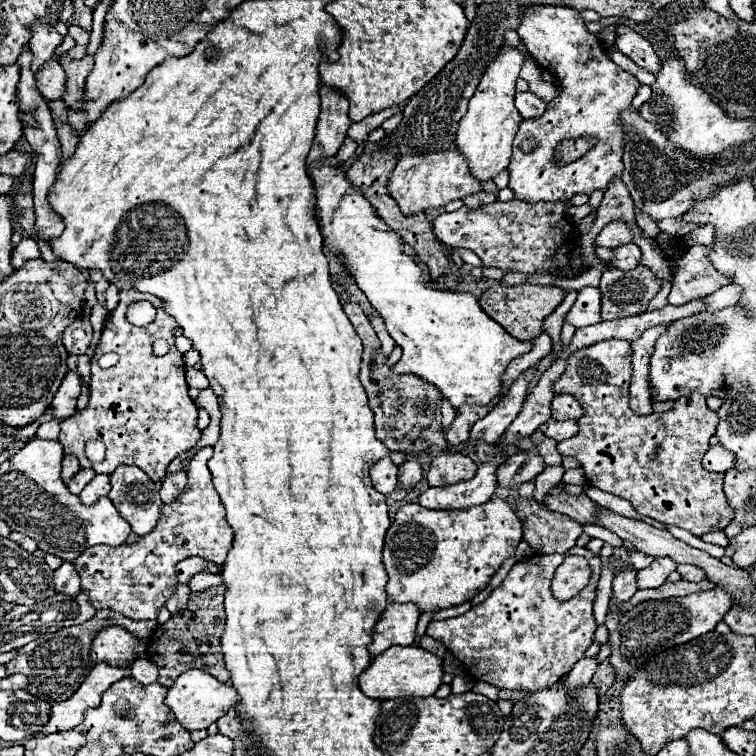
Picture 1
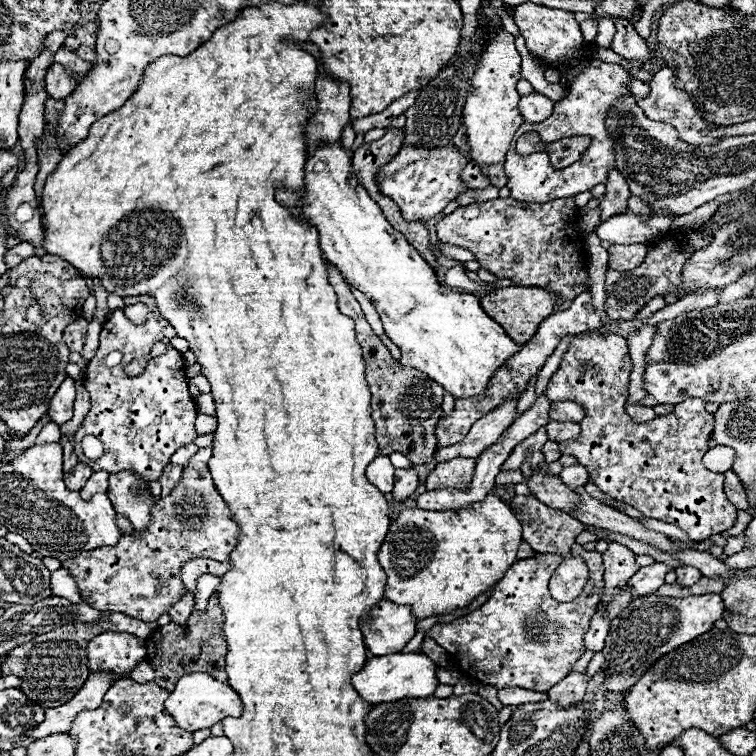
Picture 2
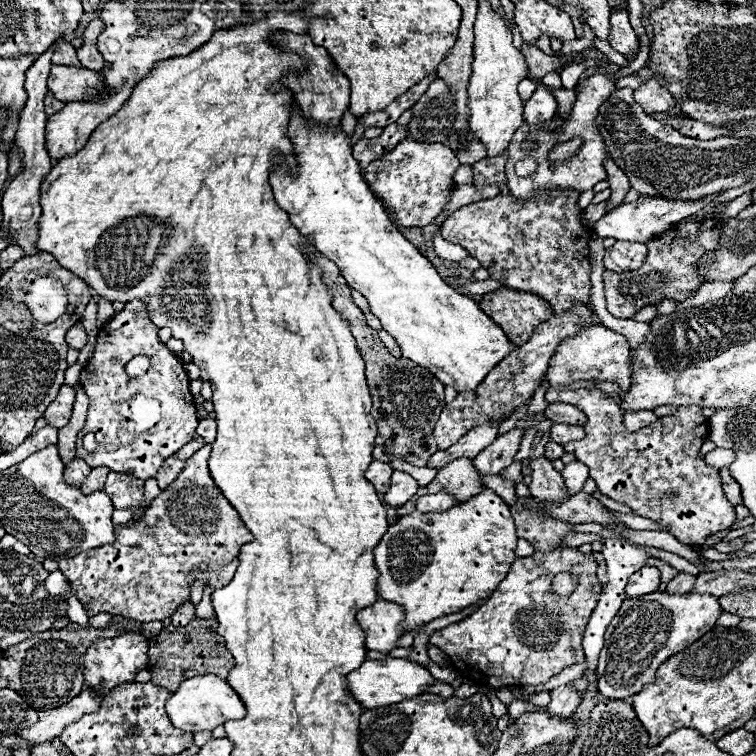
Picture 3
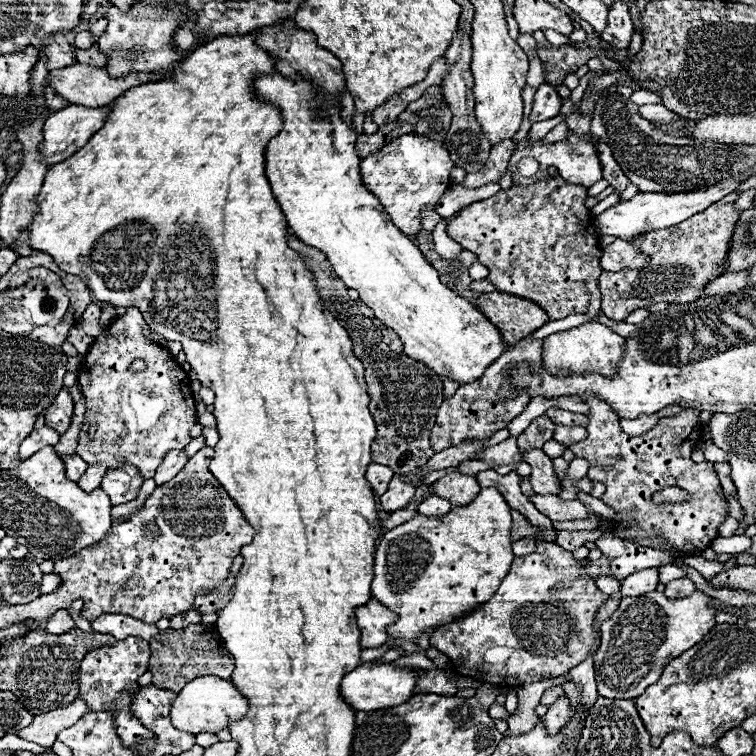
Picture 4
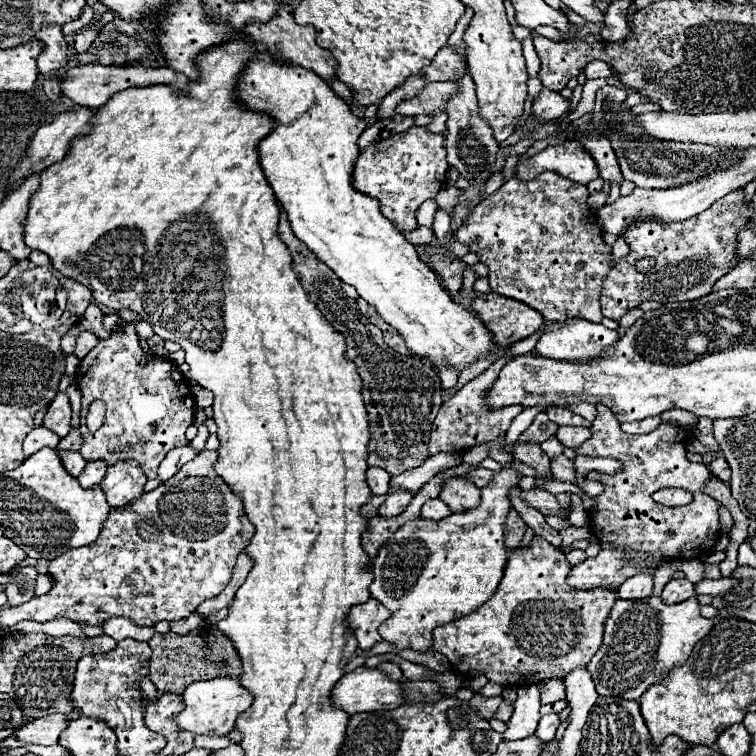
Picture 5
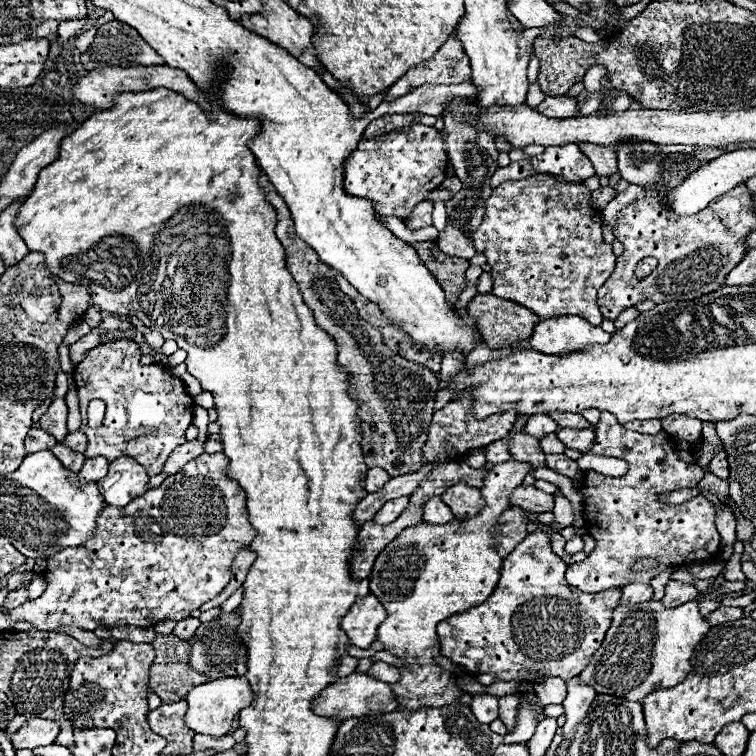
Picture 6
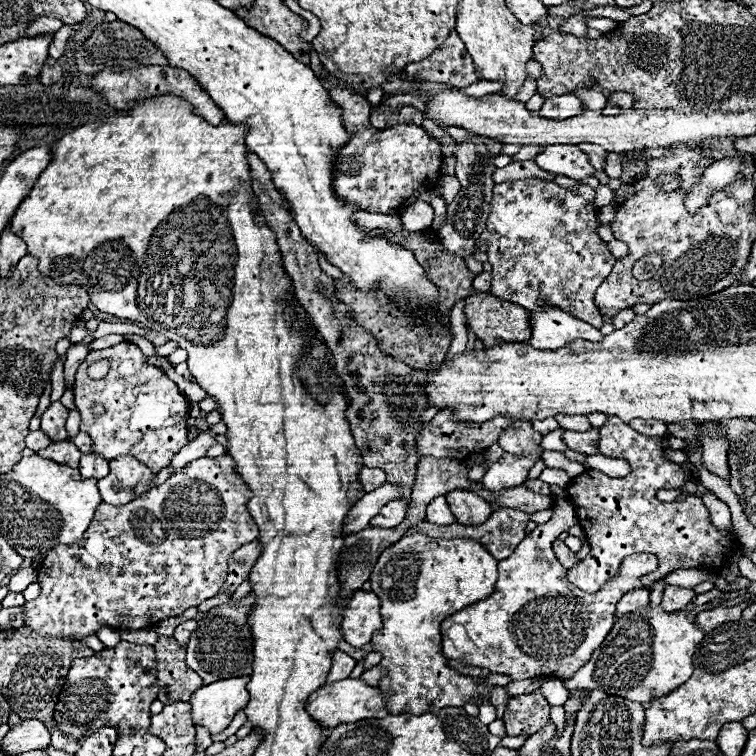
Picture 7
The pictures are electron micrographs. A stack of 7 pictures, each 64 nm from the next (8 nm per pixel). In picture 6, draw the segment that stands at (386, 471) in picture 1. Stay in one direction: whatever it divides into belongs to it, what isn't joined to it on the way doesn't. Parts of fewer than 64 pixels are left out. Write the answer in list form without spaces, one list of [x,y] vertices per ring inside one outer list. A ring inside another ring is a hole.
[[[370,468],[370,470],[366,472],[366,478],[364,478],[366,490],[368,490],[368,492],[372,492],[372,490],[382,490],[384,482],[388,482],[388,480],[390,480],[390,478],[388,478],[386,470],[382,470],[382,468]]]

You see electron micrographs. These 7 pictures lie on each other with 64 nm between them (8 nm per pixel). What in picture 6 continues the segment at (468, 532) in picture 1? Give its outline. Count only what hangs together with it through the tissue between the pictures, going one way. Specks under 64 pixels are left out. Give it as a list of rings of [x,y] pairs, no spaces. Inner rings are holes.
[[[510,458],[508,462],[496,464],[488,476],[484,478],[482,486],[482,496],[486,500],[486,508],[472,520],[466,522],[450,522],[450,524],[426,524],[420,522],[416,526],[406,528],[394,542],[390,542],[378,556],[374,570],[372,570],[372,580],[370,580],[370,590],[378,600],[386,600],[384,610],[386,610],[386,620],[378,628],[378,642],[382,642],[386,652],[392,652],[406,664],[406,668],[400,670],[400,680],[392,684],[392,690],[396,694],[398,710],[420,710],[420,708],[436,708],[436,706],[446,706],[452,702],[458,702],[464,690],[460,688],[460,680],[454,678],[450,672],[442,670],[436,664],[436,656],[440,652],[438,648],[438,636],[436,636],[436,624],[442,622],[444,618],[450,618],[452,614],[458,614],[460,610],[468,610],[468,606],[478,606],[484,602],[496,588],[496,582],[500,578],[500,562],[502,558],[494,550],[494,536],[490,528],[496,524],[498,516],[508,508],[508,494],[522,484],[524,476],[530,472],[530,462],[520,462]]]

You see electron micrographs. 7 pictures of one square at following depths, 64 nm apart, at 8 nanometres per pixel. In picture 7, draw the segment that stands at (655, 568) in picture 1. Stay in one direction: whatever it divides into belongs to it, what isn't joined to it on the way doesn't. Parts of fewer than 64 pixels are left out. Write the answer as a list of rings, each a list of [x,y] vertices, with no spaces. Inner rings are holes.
[[[648,590],[628,592],[628,594],[616,604],[616,616],[622,616],[622,614],[634,612],[634,610],[640,610],[640,608],[644,608],[648,602],[650,602],[650,592],[648,592]]]

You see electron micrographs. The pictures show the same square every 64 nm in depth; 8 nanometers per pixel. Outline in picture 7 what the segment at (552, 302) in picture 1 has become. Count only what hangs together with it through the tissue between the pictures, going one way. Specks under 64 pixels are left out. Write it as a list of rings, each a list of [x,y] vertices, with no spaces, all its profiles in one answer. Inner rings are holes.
[[[488,292],[468,296],[464,302],[464,316],[470,332],[474,332],[486,348],[494,346],[496,342],[528,342],[530,338],[528,312],[522,306],[516,306],[508,300],[500,300]]]

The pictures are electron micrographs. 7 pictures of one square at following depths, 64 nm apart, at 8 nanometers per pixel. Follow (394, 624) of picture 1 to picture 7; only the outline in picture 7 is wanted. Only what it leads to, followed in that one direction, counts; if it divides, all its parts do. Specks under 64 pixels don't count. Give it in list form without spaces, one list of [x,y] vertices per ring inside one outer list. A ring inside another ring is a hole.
[[[356,590],[348,602],[348,608],[342,612],[340,628],[348,644],[356,648],[368,644],[372,640],[372,634],[382,628],[378,596],[372,592]]]

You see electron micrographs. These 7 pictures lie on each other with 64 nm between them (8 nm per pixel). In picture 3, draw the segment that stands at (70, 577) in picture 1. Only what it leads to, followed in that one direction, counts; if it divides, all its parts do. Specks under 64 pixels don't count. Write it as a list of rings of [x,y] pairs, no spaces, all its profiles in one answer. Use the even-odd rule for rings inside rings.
[[[58,570],[48,574],[44,586],[46,586],[48,594],[64,594],[64,592],[68,592],[68,580],[66,580],[64,574],[60,574]],[[68,598],[68,616],[76,624],[88,624],[88,614],[82,608],[82,602],[78,598]]]

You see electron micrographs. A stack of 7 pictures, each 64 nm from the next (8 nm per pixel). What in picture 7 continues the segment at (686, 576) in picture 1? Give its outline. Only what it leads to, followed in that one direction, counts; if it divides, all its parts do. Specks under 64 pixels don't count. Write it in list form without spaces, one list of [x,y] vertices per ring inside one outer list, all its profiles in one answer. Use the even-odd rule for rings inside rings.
[[[666,586],[662,592],[662,610],[664,612],[678,612],[694,598],[694,590],[690,588],[678,588],[678,586]]]

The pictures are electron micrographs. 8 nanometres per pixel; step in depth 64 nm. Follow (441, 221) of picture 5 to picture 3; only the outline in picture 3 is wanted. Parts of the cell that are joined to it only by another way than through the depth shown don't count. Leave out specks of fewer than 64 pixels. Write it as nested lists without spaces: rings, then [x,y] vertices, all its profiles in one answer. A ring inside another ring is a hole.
[[[440,230],[434,234],[434,250],[436,250],[436,254],[438,254],[440,258],[452,260],[452,262],[460,262],[462,258],[468,256],[468,252],[466,252],[462,246],[458,246],[458,244],[454,244],[454,242],[448,242],[448,240],[444,240],[444,238],[438,236],[438,234],[440,234]]]

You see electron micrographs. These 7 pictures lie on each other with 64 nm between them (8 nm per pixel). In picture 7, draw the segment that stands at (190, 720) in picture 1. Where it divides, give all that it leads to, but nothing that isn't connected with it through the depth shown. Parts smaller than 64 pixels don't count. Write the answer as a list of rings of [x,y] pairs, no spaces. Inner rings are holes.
[[[240,676],[198,688],[190,700],[194,724],[202,724],[210,734],[218,734],[228,728],[234,714],[250,700],[246,690],[248,682],[250,676]]]

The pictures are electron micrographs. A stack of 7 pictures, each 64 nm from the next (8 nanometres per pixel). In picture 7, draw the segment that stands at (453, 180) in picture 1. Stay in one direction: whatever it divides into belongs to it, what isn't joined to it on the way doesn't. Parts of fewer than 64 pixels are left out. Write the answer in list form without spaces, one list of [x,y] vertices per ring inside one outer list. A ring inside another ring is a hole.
[[[334,86],[328,90],[330,100],[334,106],[340,106],[342,112],[342,124],[348,132],[352,132],[352,138],[342,146],[336,154],[334,160],[334,178],[332,178],[332,190],[342,202],[356,204],[360,210],[366,212],[378,212],[378,214],[388,214],[396,209],[402,211],[413,204],[420,192],[426,192],[432,182],[436,186],[440,166],[442,166],[442,154],[440,154],[440,144],[420,126],[410,126],[410,124],[396,124],[394,128],[386,130],[376,130],[370,126],[368,116],[370,116],[370,102],[366,100],[364,94],[356,92],[350,86]]]

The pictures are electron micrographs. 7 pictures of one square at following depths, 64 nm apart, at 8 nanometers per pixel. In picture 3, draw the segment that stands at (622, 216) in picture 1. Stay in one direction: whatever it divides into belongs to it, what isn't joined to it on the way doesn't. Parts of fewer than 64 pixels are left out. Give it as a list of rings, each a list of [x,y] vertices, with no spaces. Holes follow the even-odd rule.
[[[608,155],[606,162],[604,162],[604,168],[606,168],[606,174],[608,174],[608,182],[610,182],[610,204],[608,204],[608,210],[612,210],[616,204],[624,202],[624,194],[628,192],[630,184],[628,184],[628,176],[614,164],[614,160]]]

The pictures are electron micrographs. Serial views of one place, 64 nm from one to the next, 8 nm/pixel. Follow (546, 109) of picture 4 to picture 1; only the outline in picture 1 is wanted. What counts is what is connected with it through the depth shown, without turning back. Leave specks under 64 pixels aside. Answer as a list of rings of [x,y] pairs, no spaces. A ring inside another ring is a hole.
[[[518,92],[516,94],[516,108],[524,120],[540,118],[546,112],[546,106],[548,106],[548,102],[544,102],[542,98],[538,98],[532,92]]]

